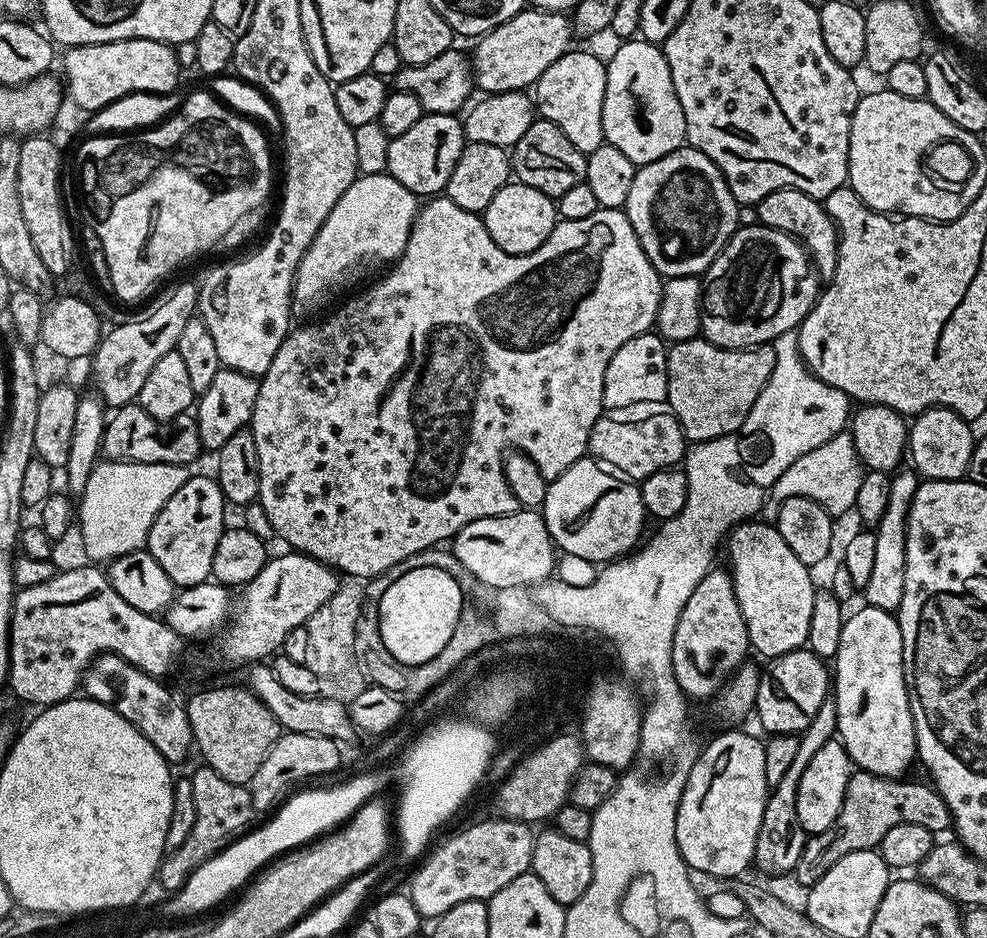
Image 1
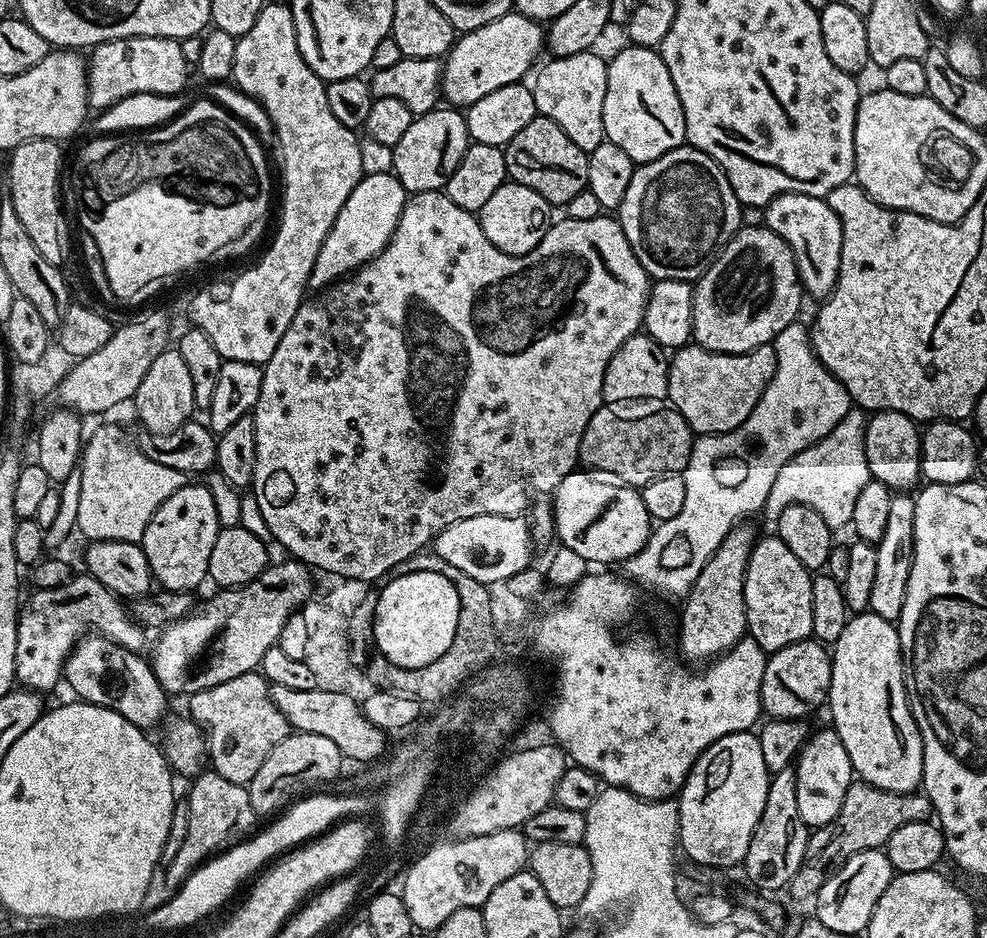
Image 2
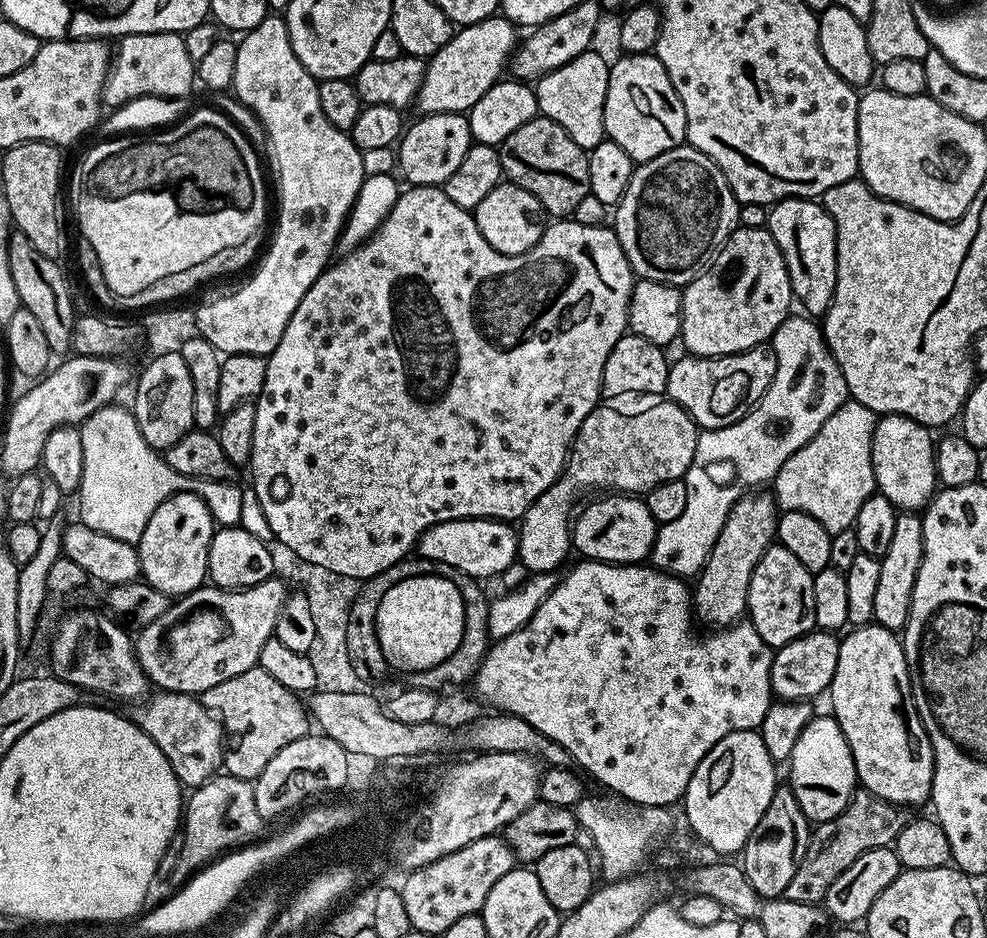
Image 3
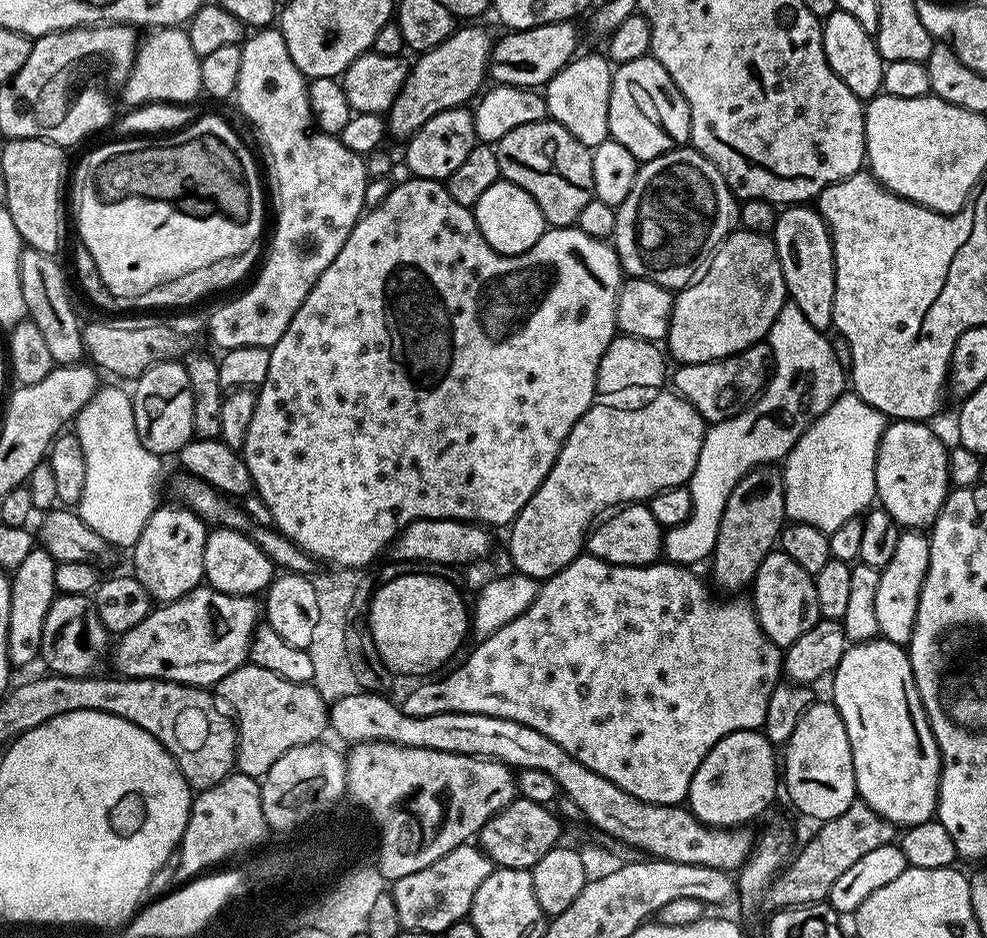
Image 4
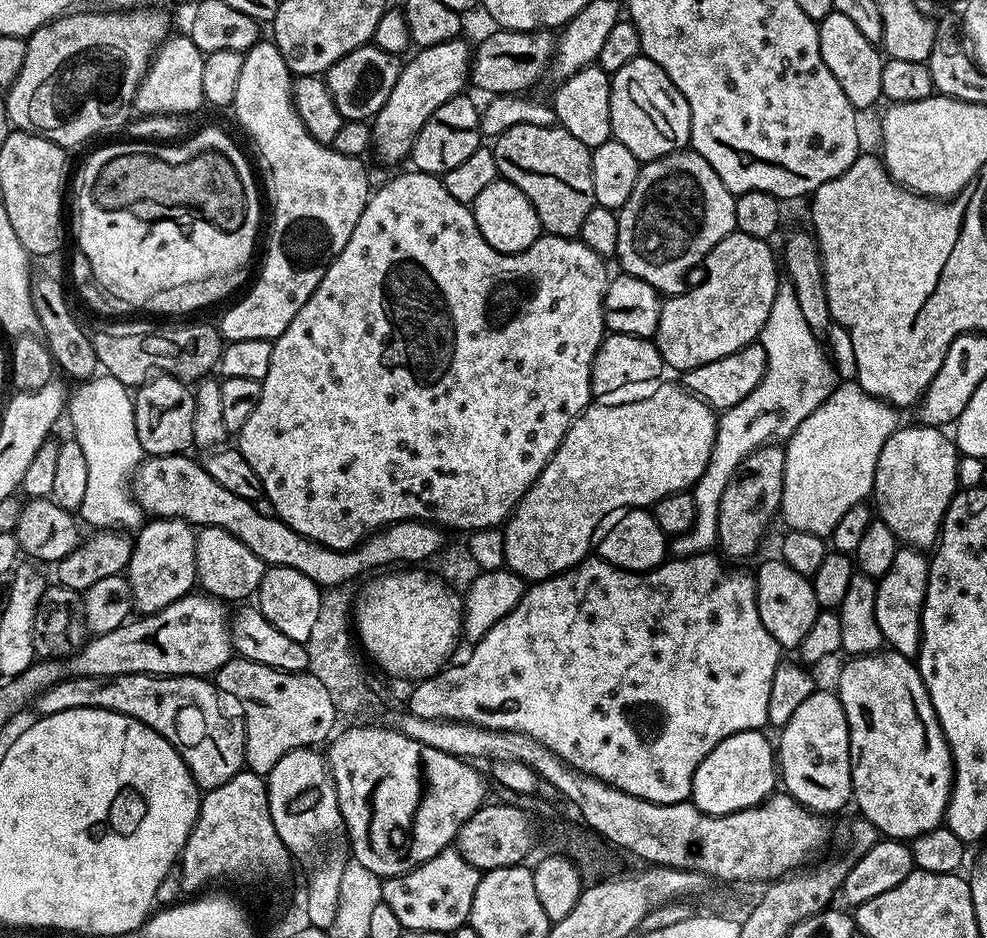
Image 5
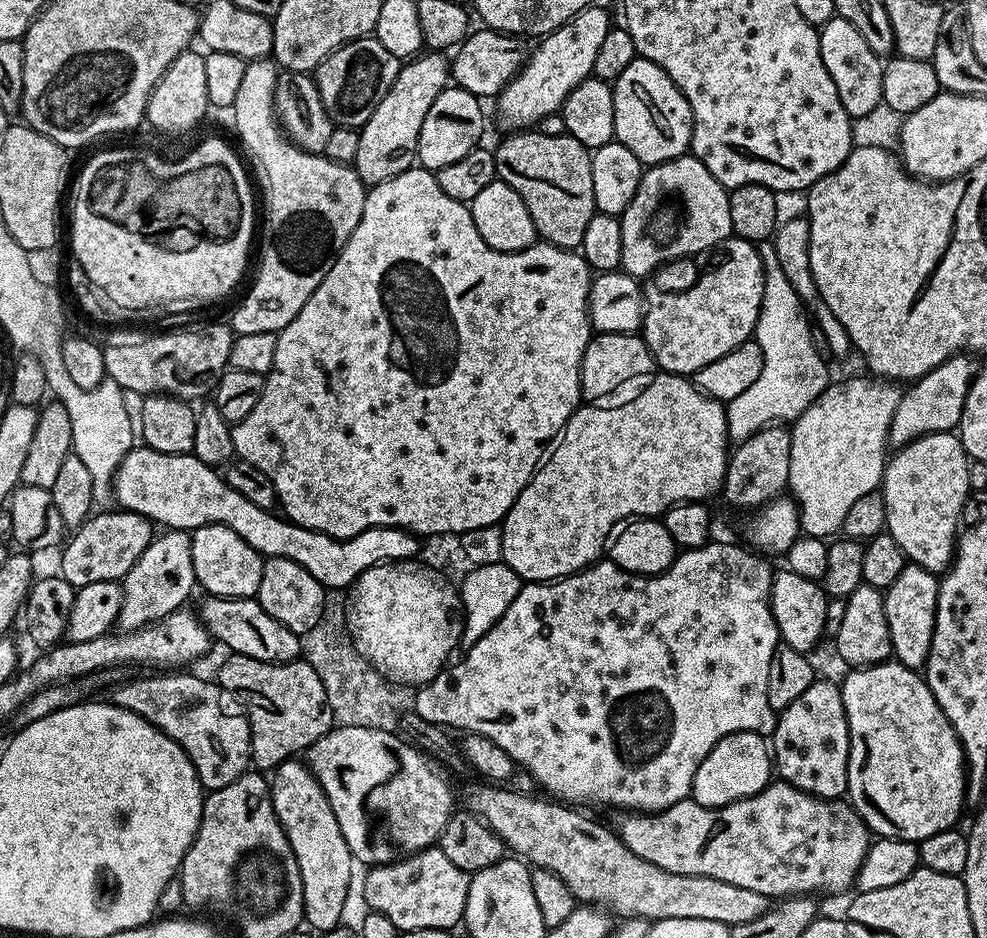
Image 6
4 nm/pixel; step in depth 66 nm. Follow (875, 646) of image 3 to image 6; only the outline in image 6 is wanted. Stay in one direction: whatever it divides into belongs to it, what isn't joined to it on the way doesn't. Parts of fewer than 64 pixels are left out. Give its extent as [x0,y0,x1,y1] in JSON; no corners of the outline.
[839,662,966,842]

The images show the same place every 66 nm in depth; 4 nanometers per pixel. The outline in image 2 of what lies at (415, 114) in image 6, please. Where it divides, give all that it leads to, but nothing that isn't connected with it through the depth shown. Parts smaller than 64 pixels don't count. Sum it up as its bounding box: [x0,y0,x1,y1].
[442,10,545,106]

